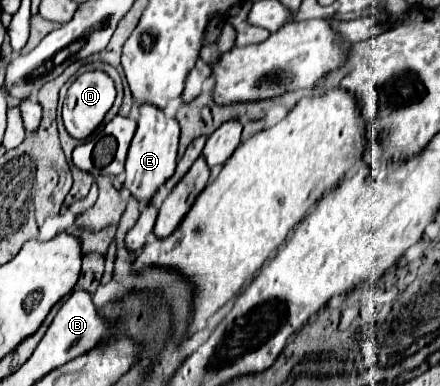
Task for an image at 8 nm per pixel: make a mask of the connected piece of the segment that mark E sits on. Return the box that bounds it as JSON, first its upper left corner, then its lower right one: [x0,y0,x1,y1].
[124,105,180,205]

